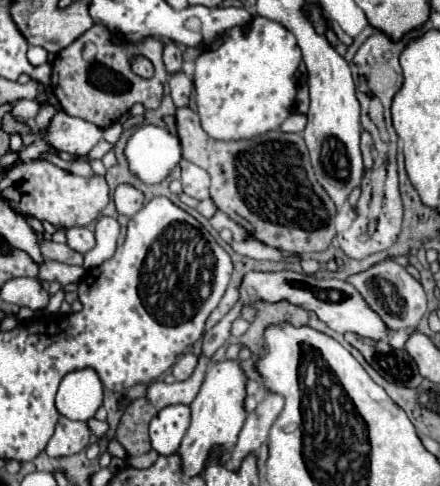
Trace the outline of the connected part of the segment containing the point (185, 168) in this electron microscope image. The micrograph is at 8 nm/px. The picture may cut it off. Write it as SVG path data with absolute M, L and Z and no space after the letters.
M181 160L181 184L183 184L183 192L197 198L197 200L205 200L209 198L209 174L187 162L187 160Z

